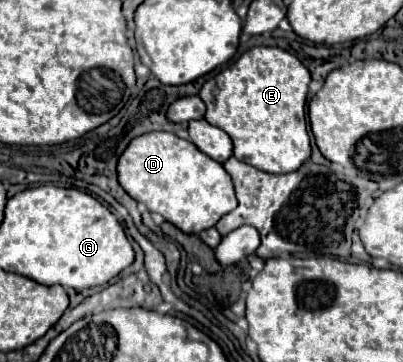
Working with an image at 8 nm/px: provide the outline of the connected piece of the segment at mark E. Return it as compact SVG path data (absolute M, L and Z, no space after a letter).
M253 46L209 78L197 96L207 106L205 120L231 136L237 160L263 172L285 174L297 170L311 156L305 126L309 82L309 70L293 54L277 46Z

